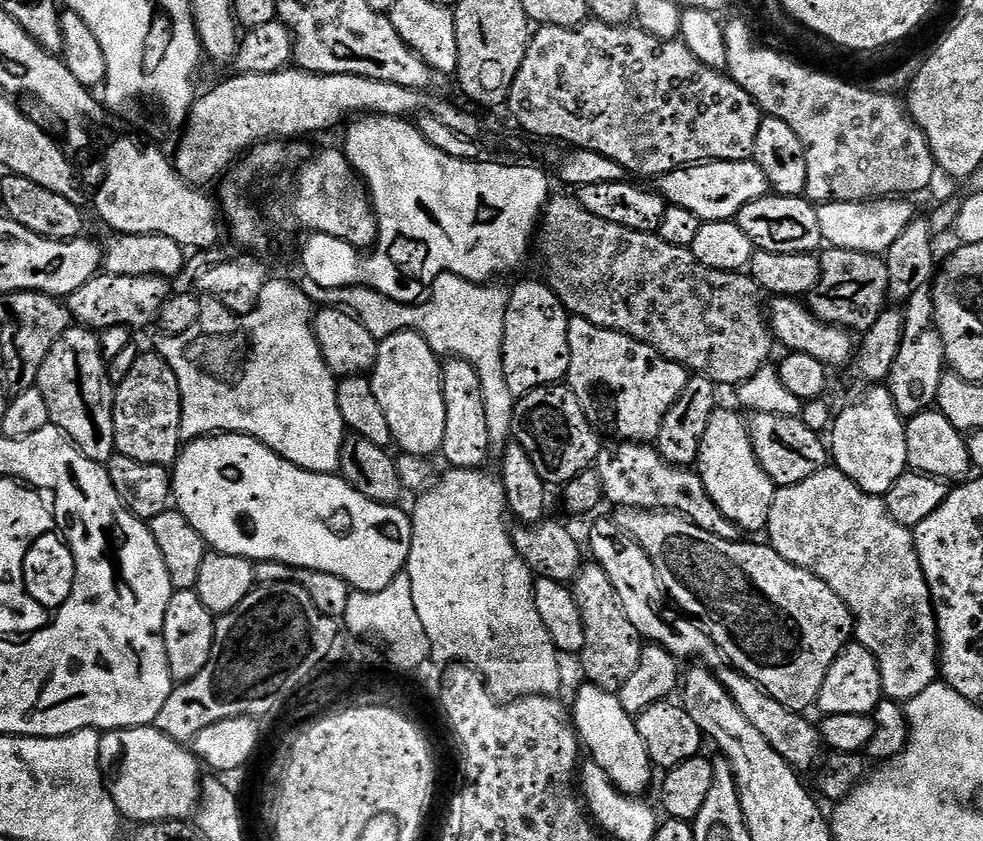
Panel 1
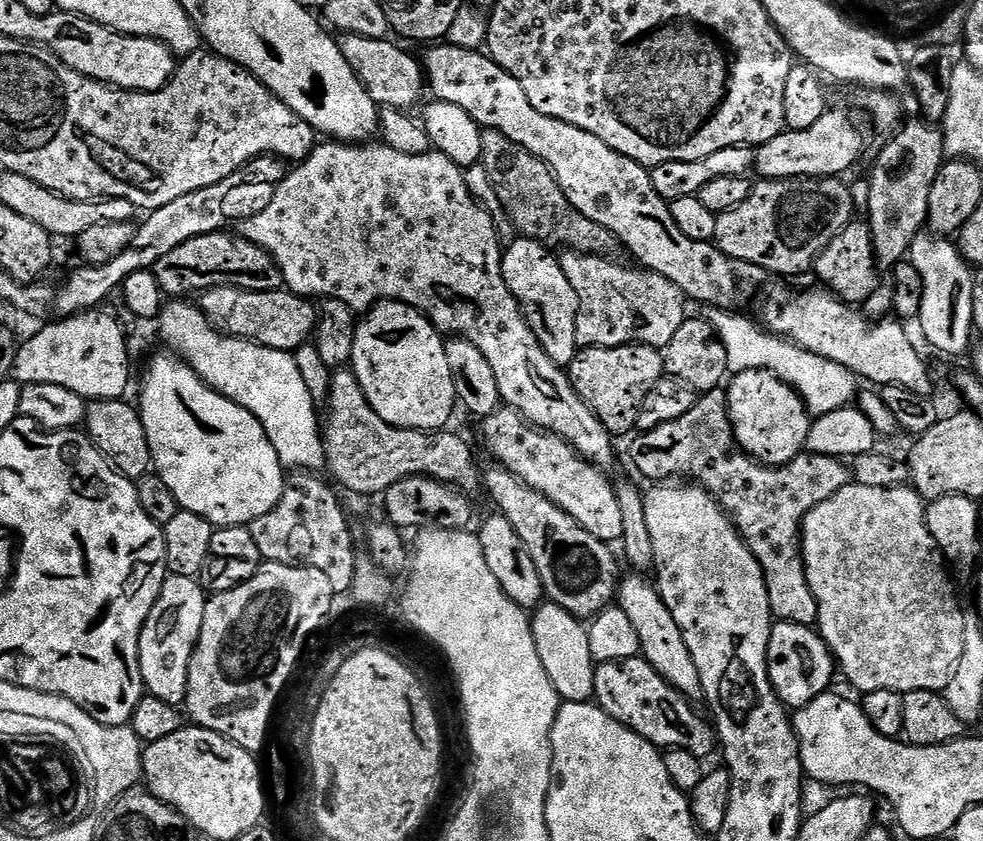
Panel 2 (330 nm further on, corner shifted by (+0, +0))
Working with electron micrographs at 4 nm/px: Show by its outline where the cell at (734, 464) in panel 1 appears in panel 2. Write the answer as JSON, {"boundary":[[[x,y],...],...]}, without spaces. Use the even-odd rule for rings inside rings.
{"boundary":[[[746,370],[735,373],[731,380],[726,388],[728,413],[730,414],[732,429],[736,435],[736,442],[741,450],[747,456],[757,460],[758,463],[769,466],[788,464],[795,456],[801,455],[808,443],[808,435],[812,429],[813,421],[813,417],[808,415],[808,407],[804,405],[804,399],[789,384],[782,382],[777,376],[769,372]]]}

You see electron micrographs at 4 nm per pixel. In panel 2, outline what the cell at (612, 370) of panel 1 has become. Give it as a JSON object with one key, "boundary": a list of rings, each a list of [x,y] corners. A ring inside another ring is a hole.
{"boundary":[[[564,250],[558,256],[562,274],[566,274],[570,286],[574,286],[574,294],[578,294],[577,345],[580,348],[617,348],[627,344],[645,344],[662,350],[668,345],[670,338],[674,338],[678,326],[682,326],[686,318],[684,291],[674,286],[674,282],[662,278],[657,272],[649,272],[640,266],[627,268],[624,264],[615,264],[604,256],[596,255]]]}

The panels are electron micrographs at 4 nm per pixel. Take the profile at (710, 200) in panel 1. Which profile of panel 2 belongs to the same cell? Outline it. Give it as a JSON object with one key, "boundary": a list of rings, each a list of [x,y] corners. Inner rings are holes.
{"boundary":[[[830,110],[810,126],[810,130],[780,132],[778,138],[759,145],[755,149],[754,172],[766,180],[799,180],[805,176],[843,177],[847,168],[856,164],[856,159],[864,152],[864,136],[856,125],[856,120],[848,112]]]}

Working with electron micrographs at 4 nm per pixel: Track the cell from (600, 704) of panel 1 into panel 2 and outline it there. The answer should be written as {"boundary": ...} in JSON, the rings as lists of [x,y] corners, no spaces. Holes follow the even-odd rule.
{"boundary":[[[545,602],[535,609],[531,617],[534,646],[538,646],[538,658],[546,670],[546,678],[560,695],[561,701],[582,704],[595,697],[594,674],[598,667],[590,654],[590,638],[587,627],[574,614],[562,610],[562,606]]]}

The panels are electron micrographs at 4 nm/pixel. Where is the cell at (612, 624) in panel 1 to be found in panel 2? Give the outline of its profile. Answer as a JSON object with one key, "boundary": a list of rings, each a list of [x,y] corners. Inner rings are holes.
{"boundary":[[[499,466],[485,467],[482,472],[482,488],[496,503],[495,511],[505,516],[518,530],[522,546],[530,550],[534,566],[538,566],[538,578],[542,578],[544,595],[562,610],[574,614],[581,622],[588,622],[604,611],[617,599],[622,571],[616,565],[616,556],[605,541],[594,538],[566,510],[554,506],[550,498],[538,490],[526,486],[517,476]]]}

